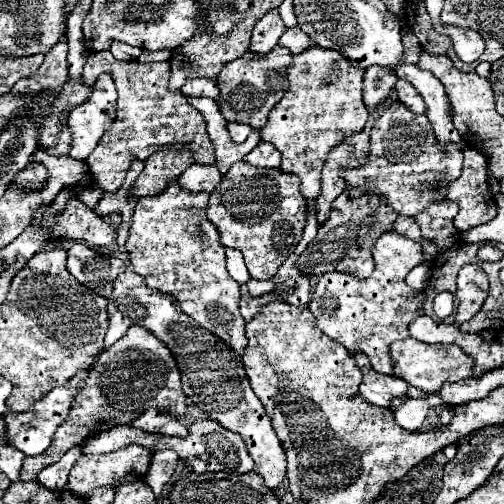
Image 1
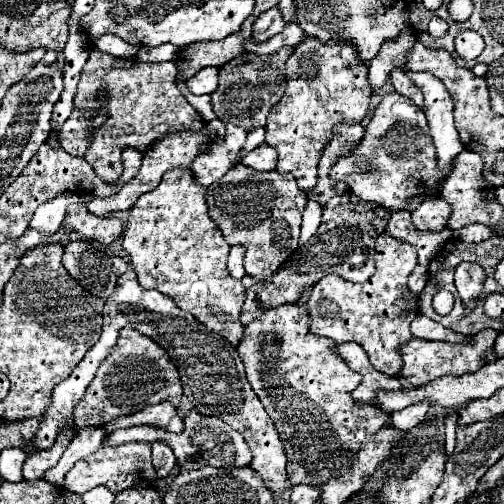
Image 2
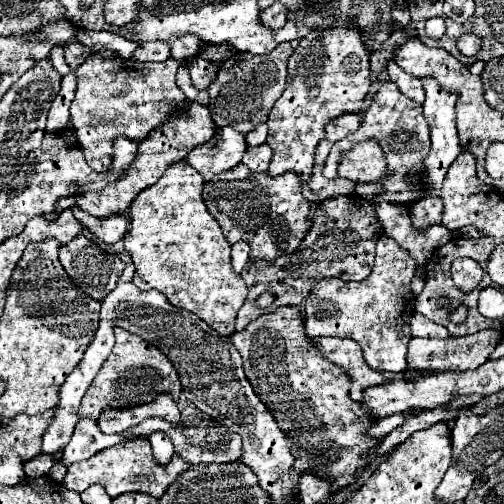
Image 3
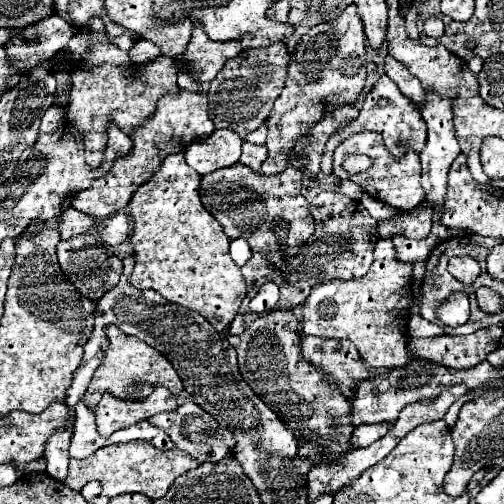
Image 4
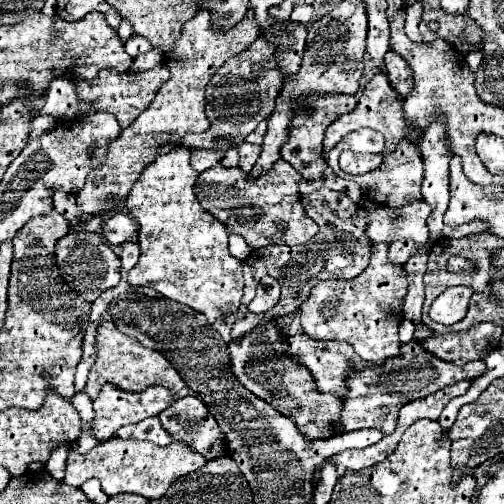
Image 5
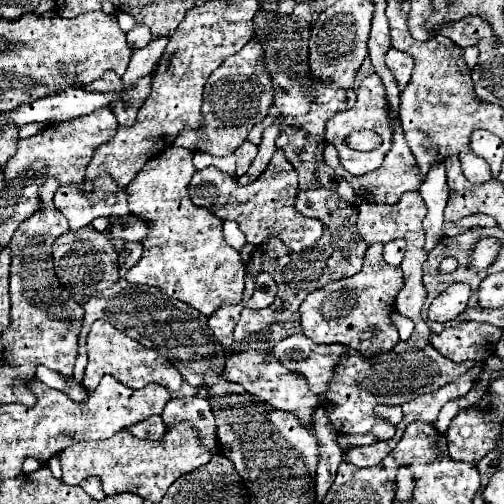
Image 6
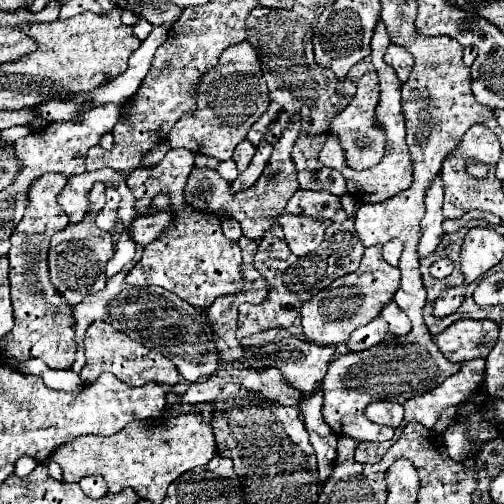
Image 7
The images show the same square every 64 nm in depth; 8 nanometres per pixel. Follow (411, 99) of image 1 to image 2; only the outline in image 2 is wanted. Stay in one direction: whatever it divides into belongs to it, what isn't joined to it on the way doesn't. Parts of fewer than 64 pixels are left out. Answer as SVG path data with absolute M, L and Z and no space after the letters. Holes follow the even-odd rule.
M396 68L396 70L392 72L392 78L390 78L390 80L392 80L392 84L394 84L394 88L396 88L398 94L406 96L408 100L412 100L412 104L416 104L418 108L422 108L422 104L424 104L422 92L416 88L416 84L412 84L412 80L404 74L404 70Z

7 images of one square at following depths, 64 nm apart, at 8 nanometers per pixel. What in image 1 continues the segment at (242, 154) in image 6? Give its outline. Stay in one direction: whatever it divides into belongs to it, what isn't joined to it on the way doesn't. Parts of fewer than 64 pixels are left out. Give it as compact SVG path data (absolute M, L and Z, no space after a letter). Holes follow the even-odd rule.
M260 142L250 154L244 156L244 162L260 168L280 168L280 152L272 144Z

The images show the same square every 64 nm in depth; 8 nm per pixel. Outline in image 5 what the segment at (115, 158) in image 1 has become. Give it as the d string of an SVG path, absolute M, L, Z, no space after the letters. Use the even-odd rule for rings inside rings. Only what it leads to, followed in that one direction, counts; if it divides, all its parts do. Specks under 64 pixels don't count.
M156 64L150 70L144 72L116 72L114 68L104 68L104 72L98 72L96 78L92 80L76 80L76 92L78 98L82 102L88 102L90 108L82 114L78 114L78 120L88 120L88 116L92 112L110 112L116 116L120 128L128 128L128 124L132 124L136 120L136 116L140 116L140 112L144 112L144 108L148 108L148 104L152 104L156 92L160 90L160 86L170 78L168 66L166 64Z

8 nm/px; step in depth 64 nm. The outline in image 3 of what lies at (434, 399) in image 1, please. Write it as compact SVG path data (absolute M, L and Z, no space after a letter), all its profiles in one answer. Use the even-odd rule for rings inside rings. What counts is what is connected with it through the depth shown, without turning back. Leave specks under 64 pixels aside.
M414 408L412 410L408 410L408 412L402 412L402 414L392 414L390 418L384 418L384 420L380 420L380 422L376 422L376 426L372 428L372 436L384 436L384 434L388 434L388 432L392 432L392 430L396 430L400 424L404 424L404 420L410 416L410 414L414 414Z

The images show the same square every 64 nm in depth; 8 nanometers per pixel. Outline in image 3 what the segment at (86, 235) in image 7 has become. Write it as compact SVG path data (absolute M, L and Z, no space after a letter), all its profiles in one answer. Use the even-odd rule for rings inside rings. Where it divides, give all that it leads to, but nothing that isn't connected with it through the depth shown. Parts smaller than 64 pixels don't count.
M76 236L60 246L60 262L74 284L84 288L84 292L96 300L104 300L104 296L114 290L126 266L118 256L106 254L86 236Z

